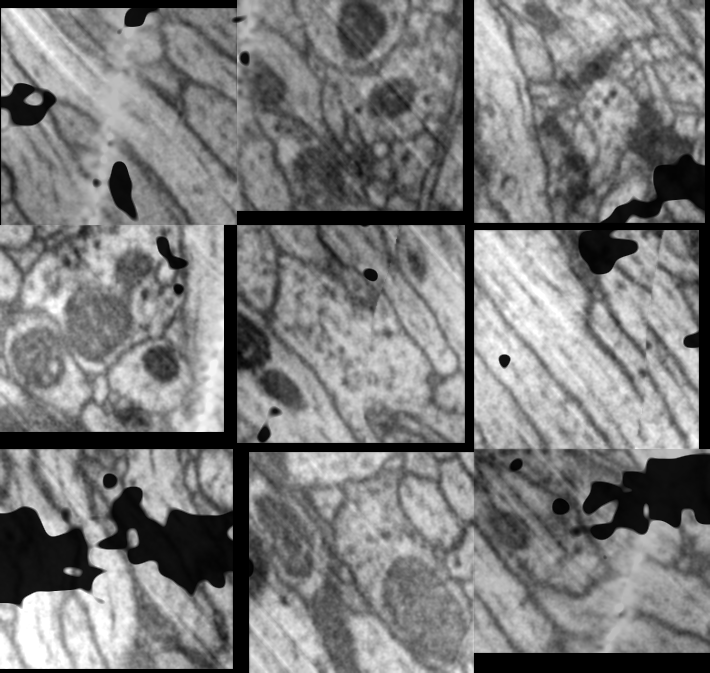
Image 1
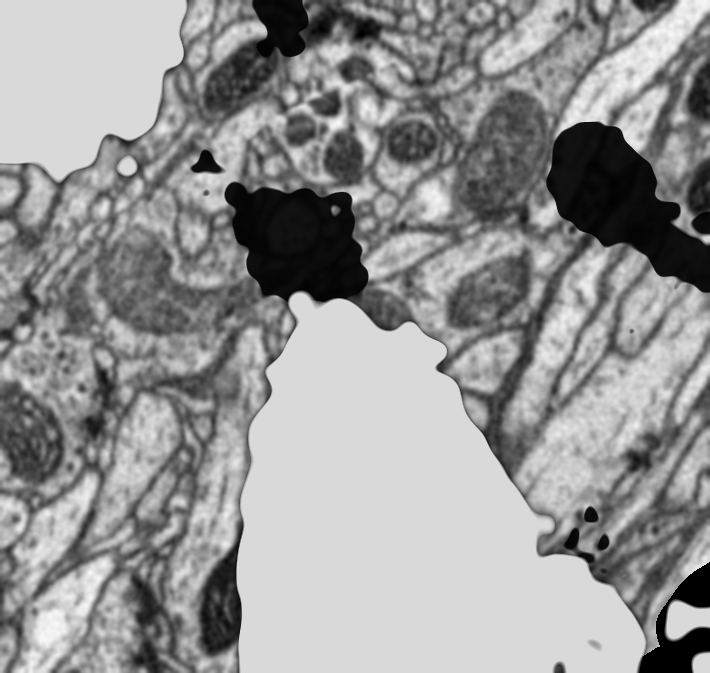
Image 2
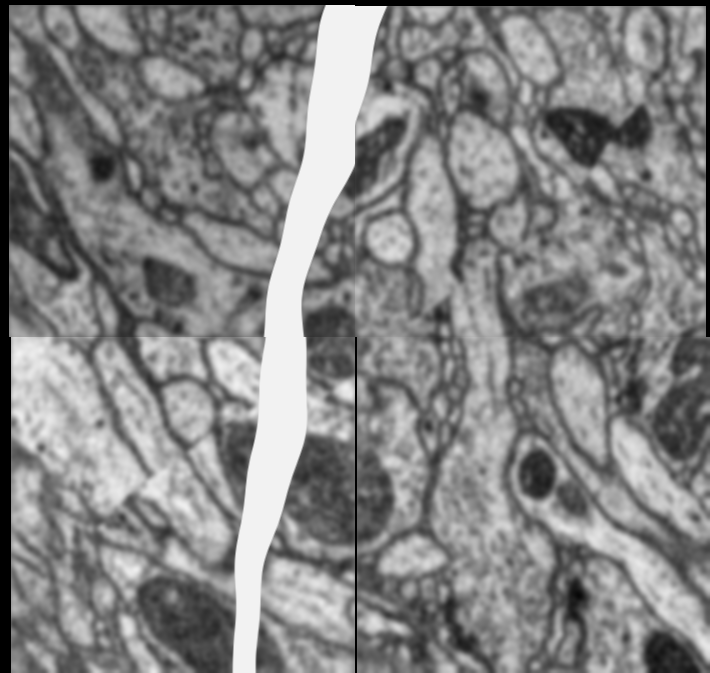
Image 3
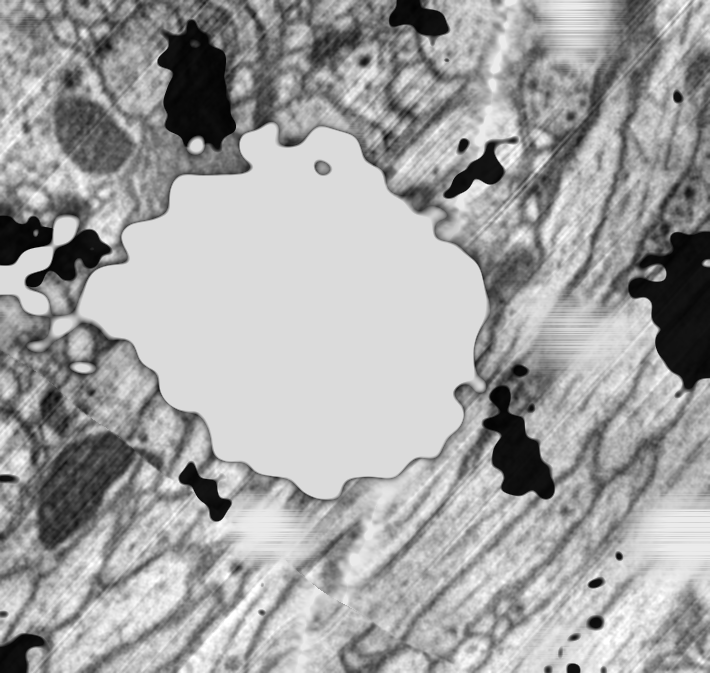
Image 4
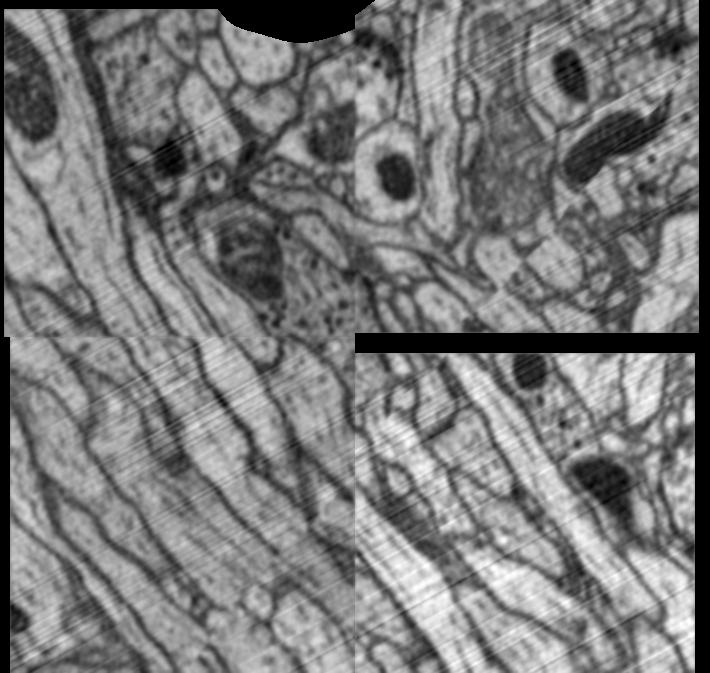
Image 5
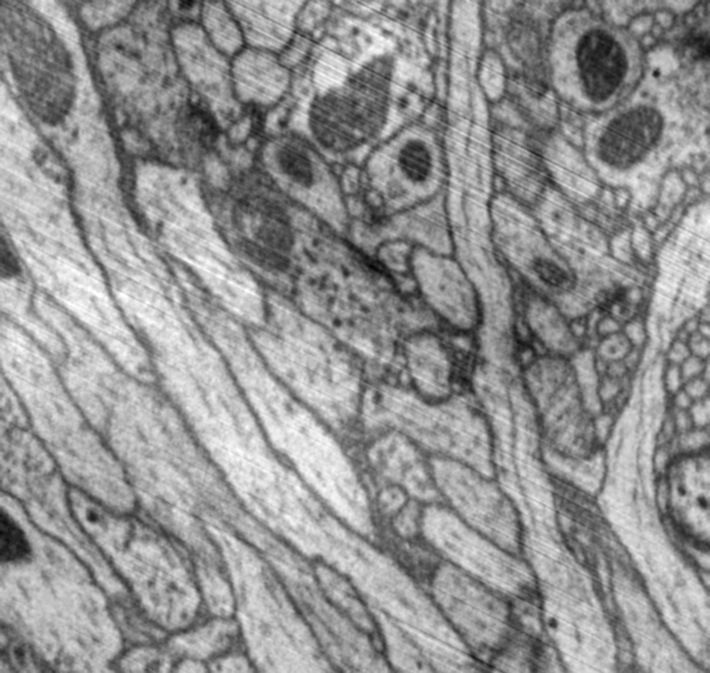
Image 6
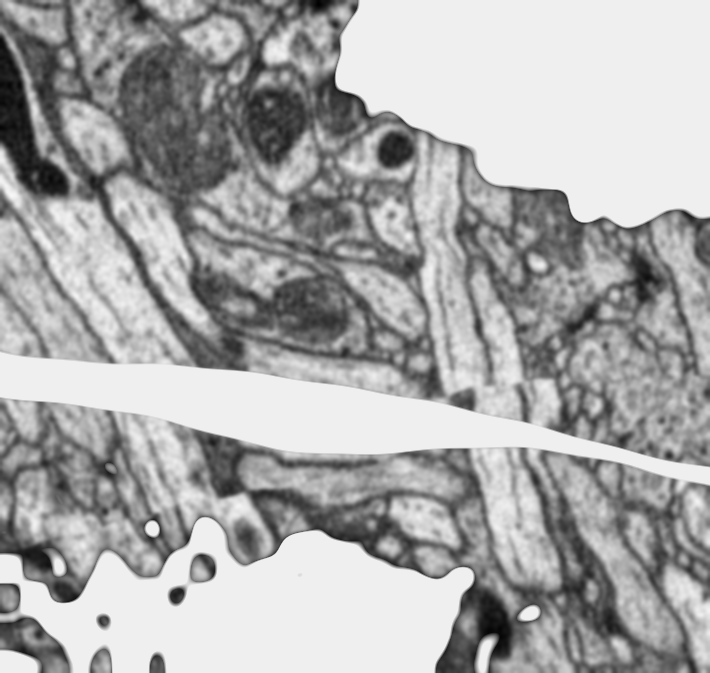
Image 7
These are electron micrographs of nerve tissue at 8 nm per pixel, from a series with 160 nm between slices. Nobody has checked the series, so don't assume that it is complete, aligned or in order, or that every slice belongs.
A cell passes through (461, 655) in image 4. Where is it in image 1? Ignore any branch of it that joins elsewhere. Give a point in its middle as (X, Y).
(420, 322)

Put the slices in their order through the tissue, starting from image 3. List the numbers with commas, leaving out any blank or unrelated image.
3, 2, 7, 1, 6, 5, 4

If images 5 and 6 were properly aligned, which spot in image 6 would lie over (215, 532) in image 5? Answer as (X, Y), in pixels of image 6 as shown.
(219, 517)

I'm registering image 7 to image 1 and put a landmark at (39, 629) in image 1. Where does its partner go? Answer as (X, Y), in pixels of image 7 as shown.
(526, 665)

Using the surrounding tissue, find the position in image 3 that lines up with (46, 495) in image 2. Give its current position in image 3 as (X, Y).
(678, 475)

